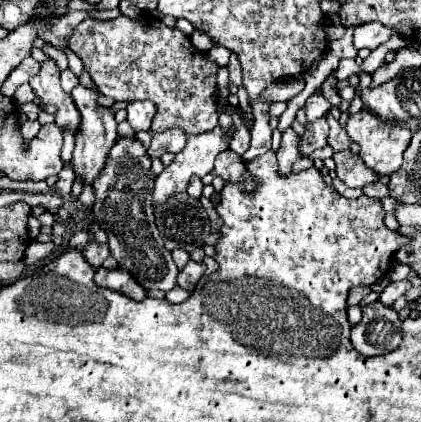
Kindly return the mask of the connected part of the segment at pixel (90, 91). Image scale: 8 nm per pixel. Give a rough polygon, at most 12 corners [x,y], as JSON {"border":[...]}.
{"border":[[78,84],[72,98],[84,118],[72,168],[92,184],[118,138],[110,108]]}

